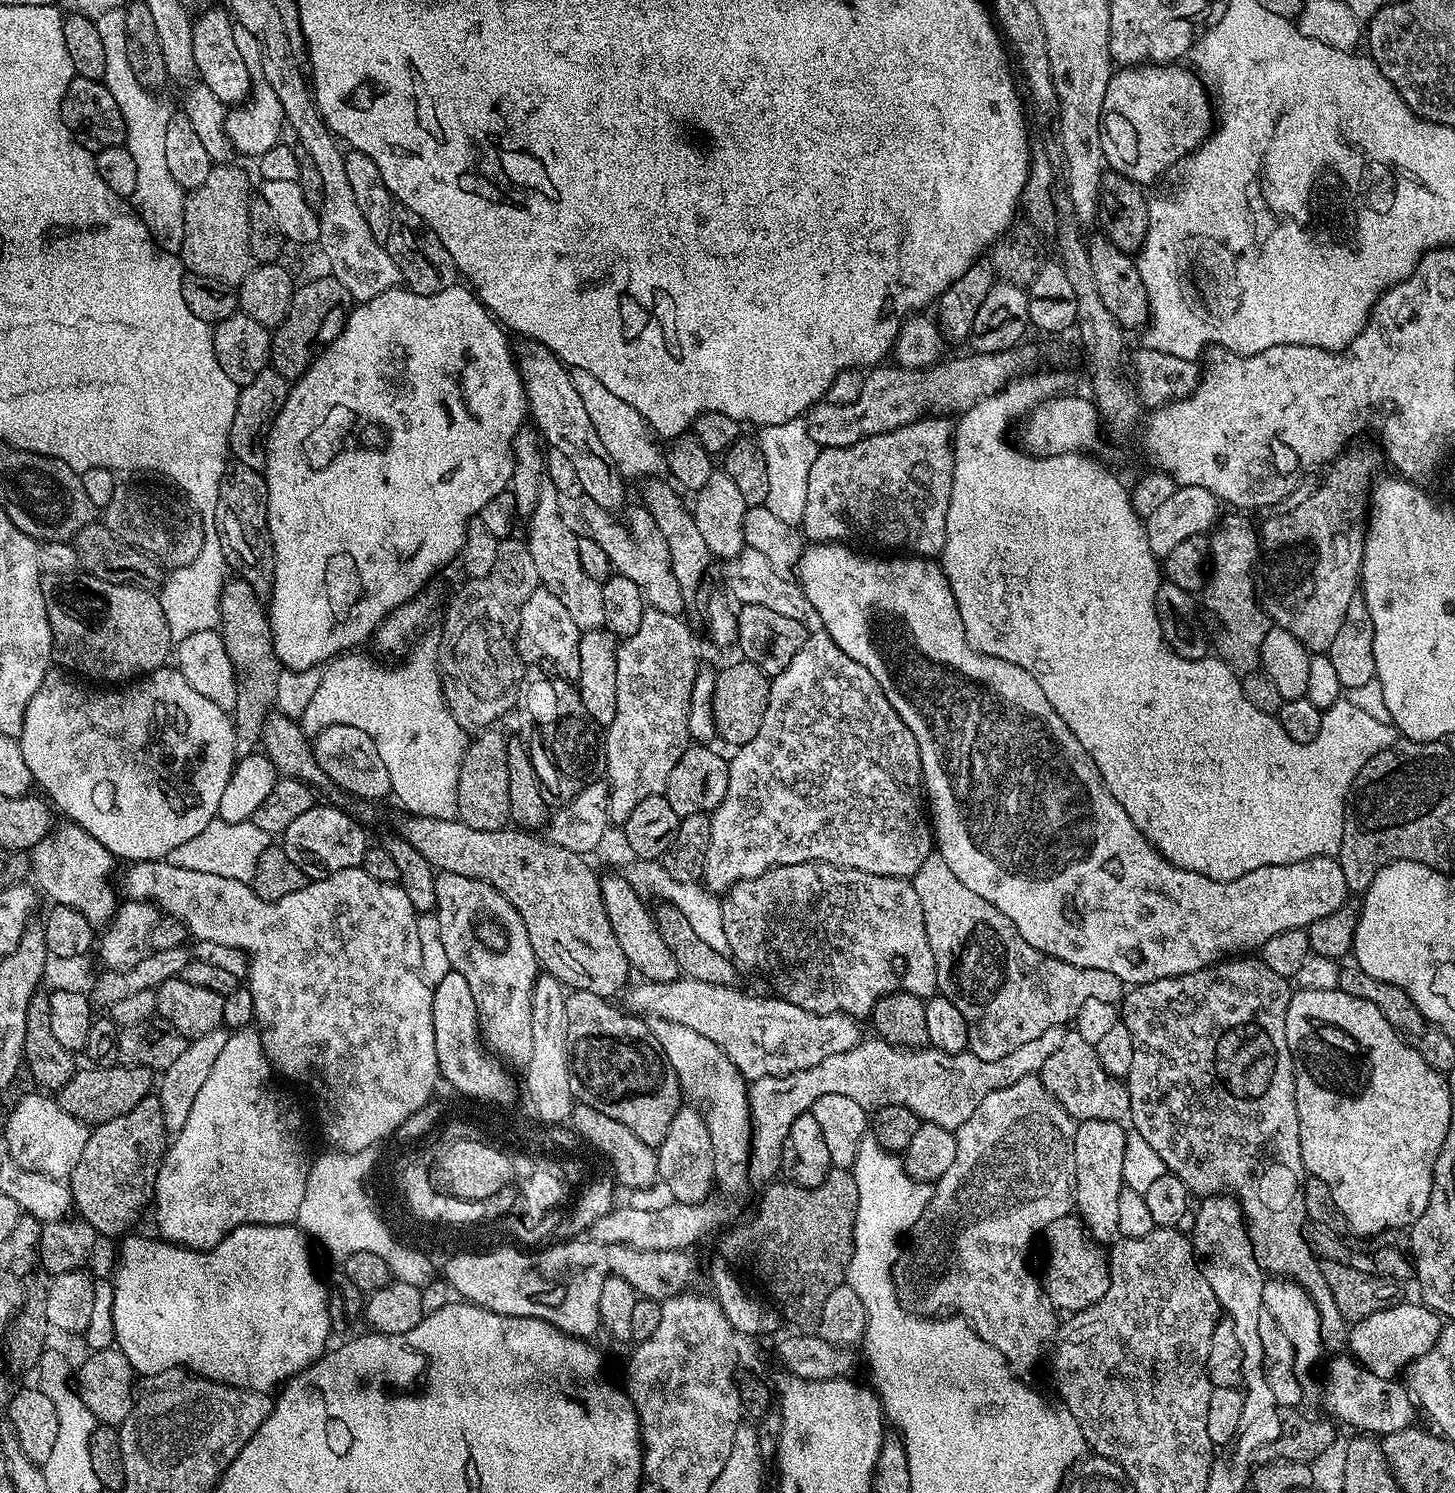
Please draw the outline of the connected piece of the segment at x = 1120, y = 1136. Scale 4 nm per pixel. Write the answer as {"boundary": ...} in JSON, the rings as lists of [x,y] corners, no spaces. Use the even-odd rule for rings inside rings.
{"boundary":[[[1082,1120],[1074,1134],[1074,1166],[1076,1195],[1074,1208],[1088,1225],[1091,1235],[1101,1246],[1111,1246],[1119,1237],[1118,1198],[1126,1187],[1122,1174],[1122,1158],[1126,1154],[1128,1132],[1123,1123],[1115,1120]]]}

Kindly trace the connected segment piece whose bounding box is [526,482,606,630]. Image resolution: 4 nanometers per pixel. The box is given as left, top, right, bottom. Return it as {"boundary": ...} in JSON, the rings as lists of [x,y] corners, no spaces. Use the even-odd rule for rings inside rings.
{"boundary":[[[545,482],[538,494],[538,506],[534,506],[534,514],[526,518],[526,524],[528,524],[526,543],[530,550],[530,558],[538,570],[538,578],[543,588],[550,590],[550,594],[554,594],[558,602],[562,602],[562,607],[570,613],[570,618],[574,618],[574,622],[580,629],[604,628],[606,609],[602,606],[601,581],[590,578],[586,570],[582,570],[582,562],[578,562],[578,536],[567,528],[566,522],[562,522],[562,514],[558,510],[560,498],[561,495],[554,490],[554,486]]]}

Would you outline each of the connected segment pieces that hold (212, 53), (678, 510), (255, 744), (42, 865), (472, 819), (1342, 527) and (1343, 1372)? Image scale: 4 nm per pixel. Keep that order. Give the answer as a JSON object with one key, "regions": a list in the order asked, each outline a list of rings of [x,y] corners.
{"regions":[[[[209,7],[195,17],[192,26],[194,62],[199,83],[210,86],[210,91],[224,105],[235,106],[248,99],[248,94],[252,90],[254,72],[248,69],[248,64],[244,61],[244,52],[240,49],[239,42],[236,41],[237,29],[234,27],[231,15],[223,7],[220,8]]],[[[648,478],[643,481],[643,484],[642,507],[648,511],[650,518],[654,518],[654,526],[658,526],[658,530],[662,530],[666,550],[670,550],[670,566],[674,570],[674,579],[678,581],[685,601],[692,602],[696,591],[700,588],[700,583],[704,580],[704,575],[708,572],[708,563],[713,563],[712,551],[708,549],[705,540],[702,539],[702,533],[698,531],[689,505],[687,503],[684,505],[683,498],[679,496],[681,493],[667,479]]],[[[232,578],[225,583],[220,595],[218,631],[224,640],[226,654],[230,654],[238,681],[234,709],[236,726],[234,750],[237,757],[251,756],[261,747],[262,726],[276,703],[278,678],[282,671],[282,665],[274,650],[272,627],[268,621],[265,603],[245,580]]],[[[71,822],[63,823],[57,823],[48,836],[42,838],[42,842],[30,849],[31,879],[43,895],[45,892],[49,896],[52,904],[70,906],[86,914],[86,918],[94,926],[107,925],[118,907],[116,892],[108,881],[114,858],[110,850],[106,850],[106,846],[102,846],[102,842],[94,838],[94,834]]],[[[484,730],[471,741],[460,763],[456,815],[474,830],[498,830],[510,824],[510,773],[506,770],[508,740],[496,730]]],[[[1357,446],[1349,447],[1332,461],[1330,467],[1325,471],[1329,472],[1324,476],[1324,485],[1322,485],[1317,492],[1314,492],[1314,490],[1309,491],[1306,502],[1294,506],[1294,510],[1290,510],[1289,512],[1275,514],[1276,516],[1270,517],[1264,525],[1259,525],[1258,528],[1258,539],[1260,541],[1260,550],[1258,553],[1258,599],[1260,601],[1260,607],[1263,608],[1265,614],[1268,615],[1269,621],[1271,621],[1275,627],[1281,628],[1282,630],[1290,630],[1290,634],[1294,634],[1294,638],[1298,638],[1298,642],[1302,642],[1302,646],[1307,648],[1309,653],[1312,654],[1327,653],[1330,642],[1334,642],[1339,628],[1342,627],[1342,618],[1346,618],[1346,609],[1350,606],[1350,602],[1357,599],[1358,596],[1360,562],[1364,557],[1366,513],[1370,508],[1370,485],[1377,475],[1375,472],[1376,467],[1380,464],[1380,460],[1382,464],[1382,456],[1377,449],[1376,453],[1372,448],[1356,447]]],[[[1351,1355],[1333,1356],[1336,1357],[1324,1372],[1324,1408],[1333,1421],[1349,1424],[1357,1433],[1371,1434],[1376,1438],[1413,1427],[1412,1415],[1418,1412],[1418,1408],[1412,1393],[1399,1379],[1378,1378],[1378,1374],[1370,1374],[1370,1370],[1363,1368]]]]}

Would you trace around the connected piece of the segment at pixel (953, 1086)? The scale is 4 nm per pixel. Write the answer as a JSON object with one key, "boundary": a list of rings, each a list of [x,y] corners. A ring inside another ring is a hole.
{"boundary":[[[1065,1025],[1050,1026],[1050,1030],[1045,1030],[1038,1038],[1033,1038],[1030,1042],[1018,1046],[1014,1054],[1006,1054],[1006,1058],[997,1060],[983,1060],[969,1051],[946,1054],[931,1046],[913,1050],[887,1044],[885,1040],[879,1038],[871,1038],[872,1040],[864,1038],[858,1046],[854,1046],[854,1050],[842,1050],[842,1054],[830,1054],[830,1058],[818,1062],[818,1066],[791,1072],[789,1076],[763,1076],[753,1080],[748,1085],[752,1151],[748,1162],[747,1179],[768,1182],[775,1177],[772,1175],[780,1172],[780,1155],[784,1149],[786,1134],[790,1134],[790,1126],[794,1126],[794,1118],[809,1111],[814,1106],[814,1102],[822,1098],[822,1094],[843,1094],[845,1098],[851,1098],[853,1102],[858,1102],[858,1106],[866,1110],[877,1110],[886,1106],[908,1107],[920,1117],[921,1121],[955,1130],[962,1126],[962,1122],[966,1122],[966,1118],[970,1118],[970,1114],[976,1112],[978,1102],[982,1102],[986,1094],[1000,1090],[1002,1086],[1010,1086],[1018,1082],[1018,1078],[1039,1074],[1046,1058],[1050,1058],[1050,1054],[1054,1054],[1054,1050],[1062,1046],[1065,1031]]]}

